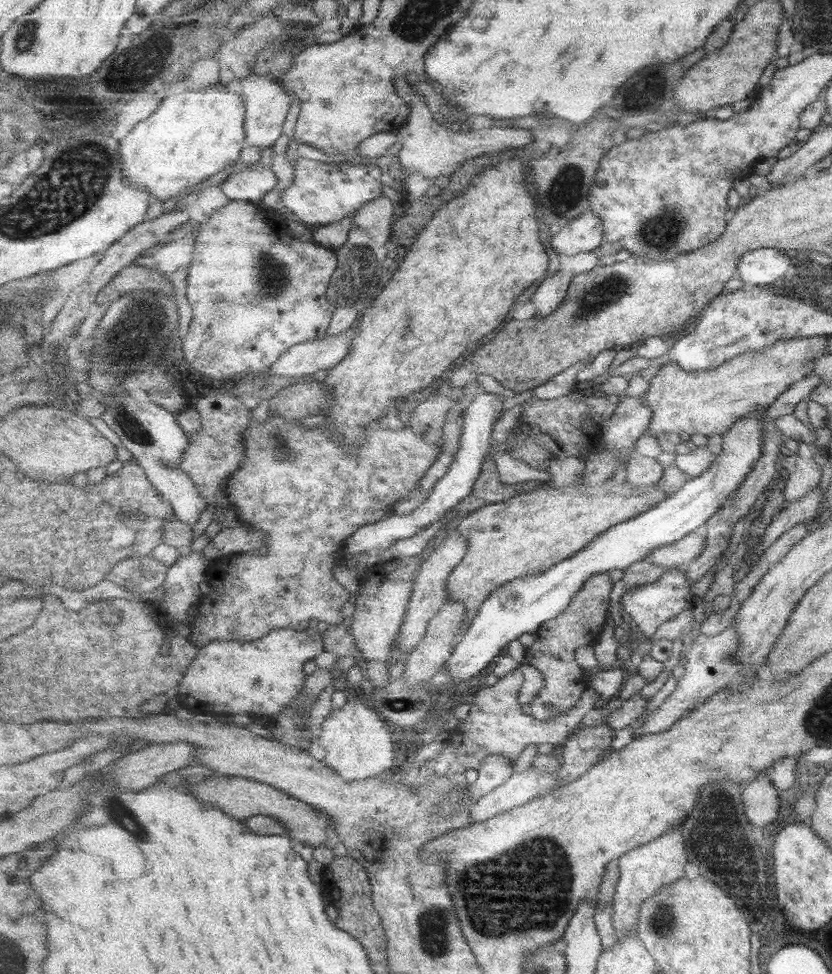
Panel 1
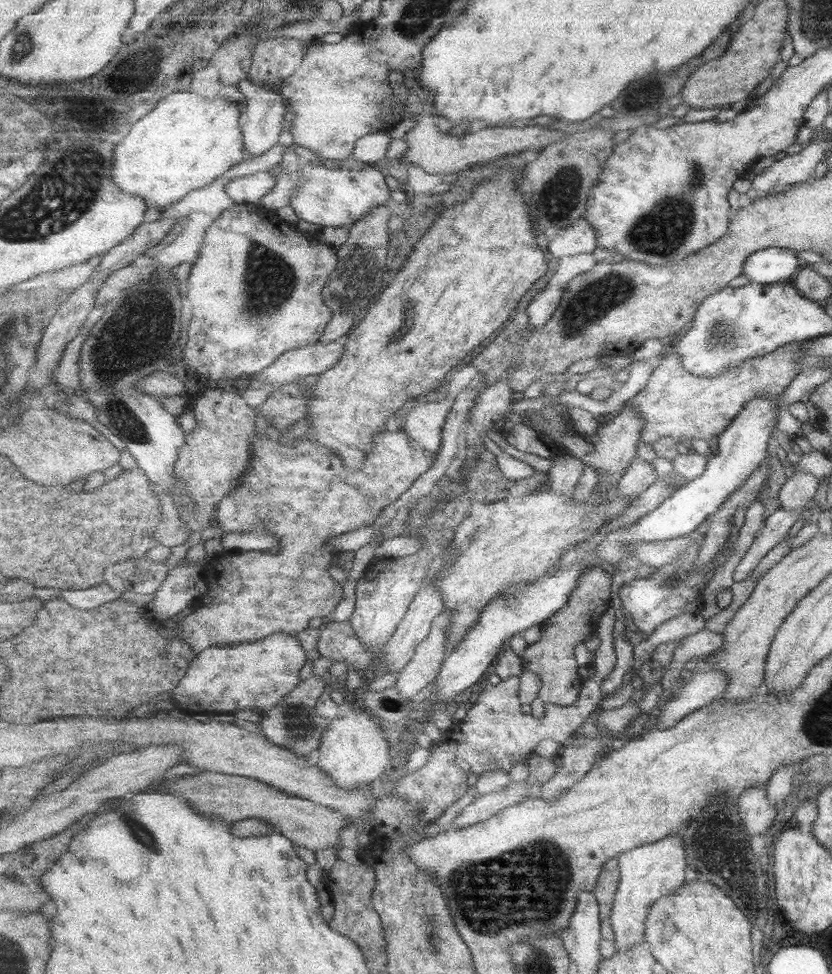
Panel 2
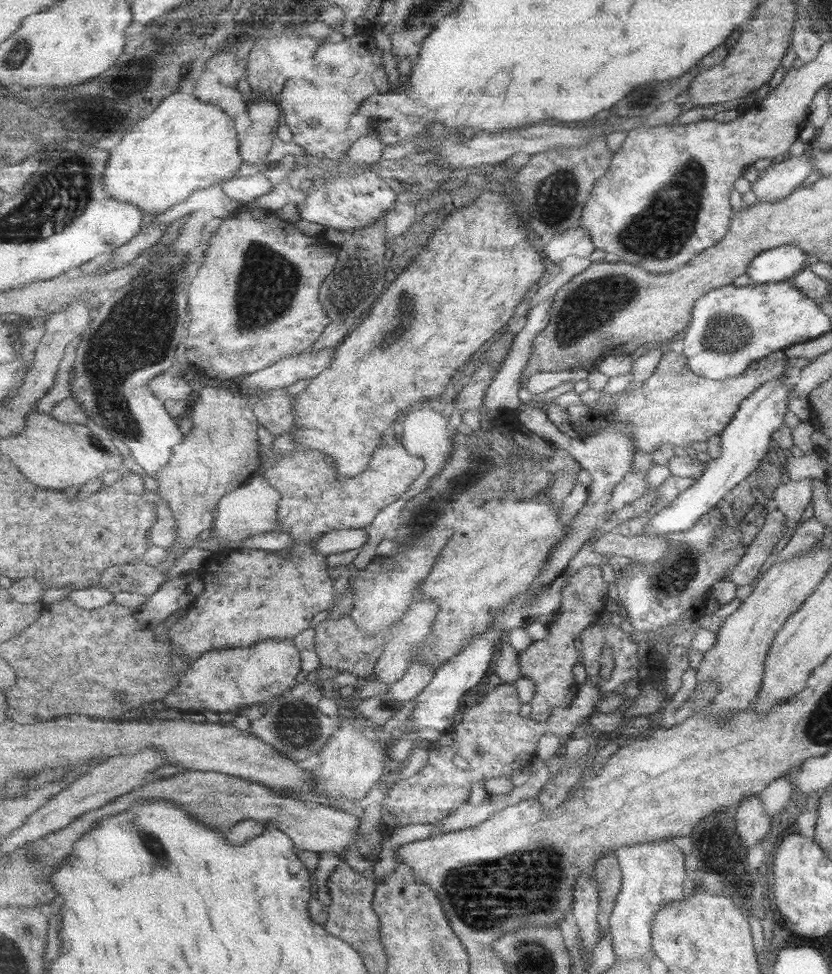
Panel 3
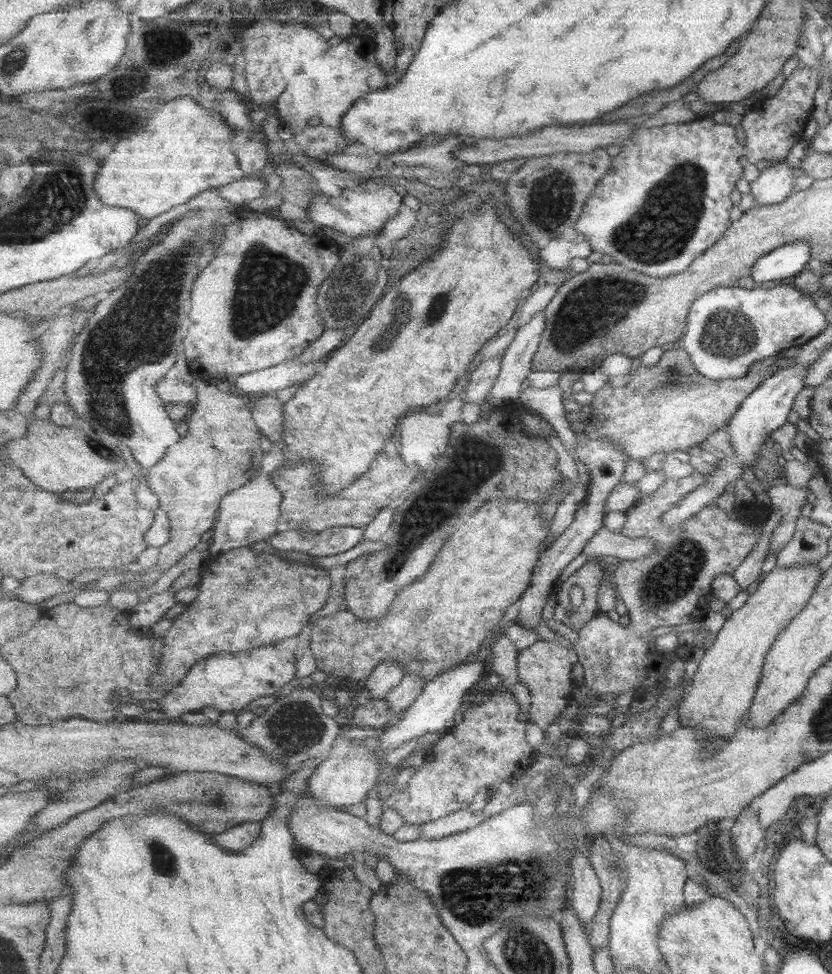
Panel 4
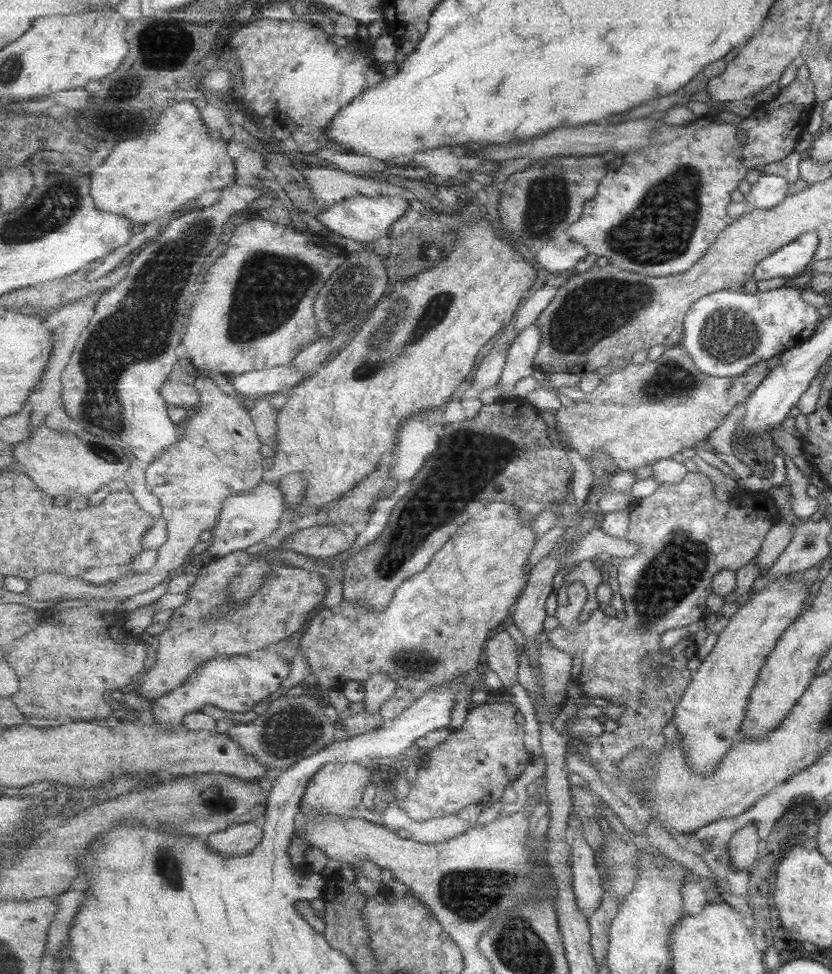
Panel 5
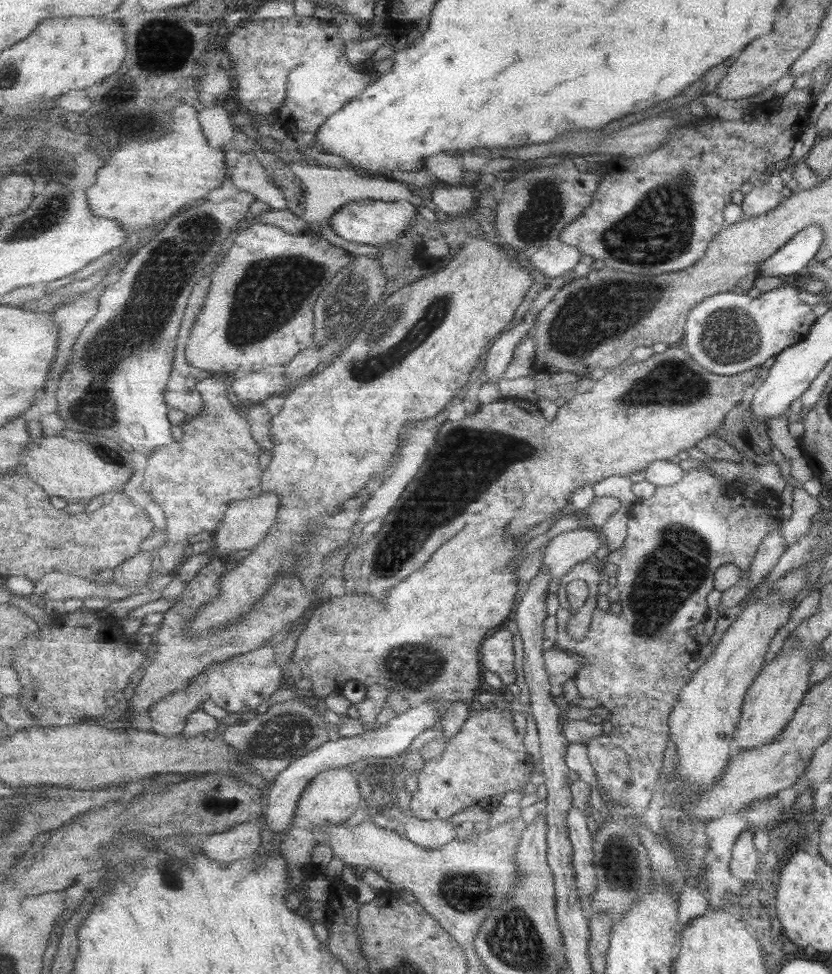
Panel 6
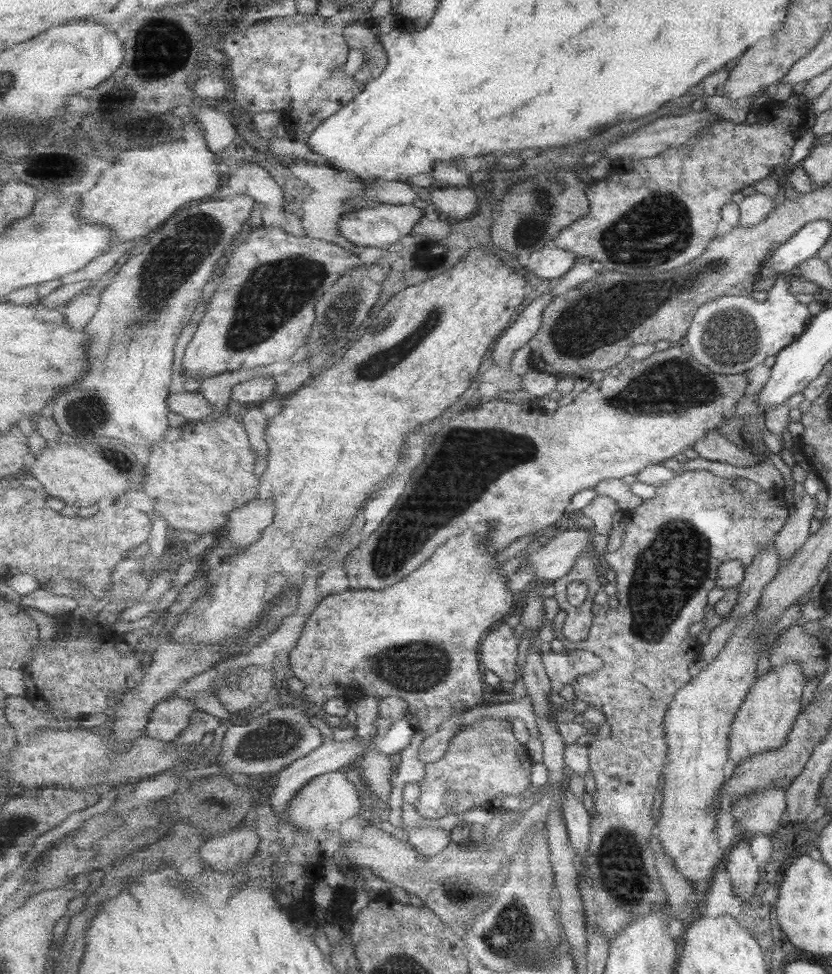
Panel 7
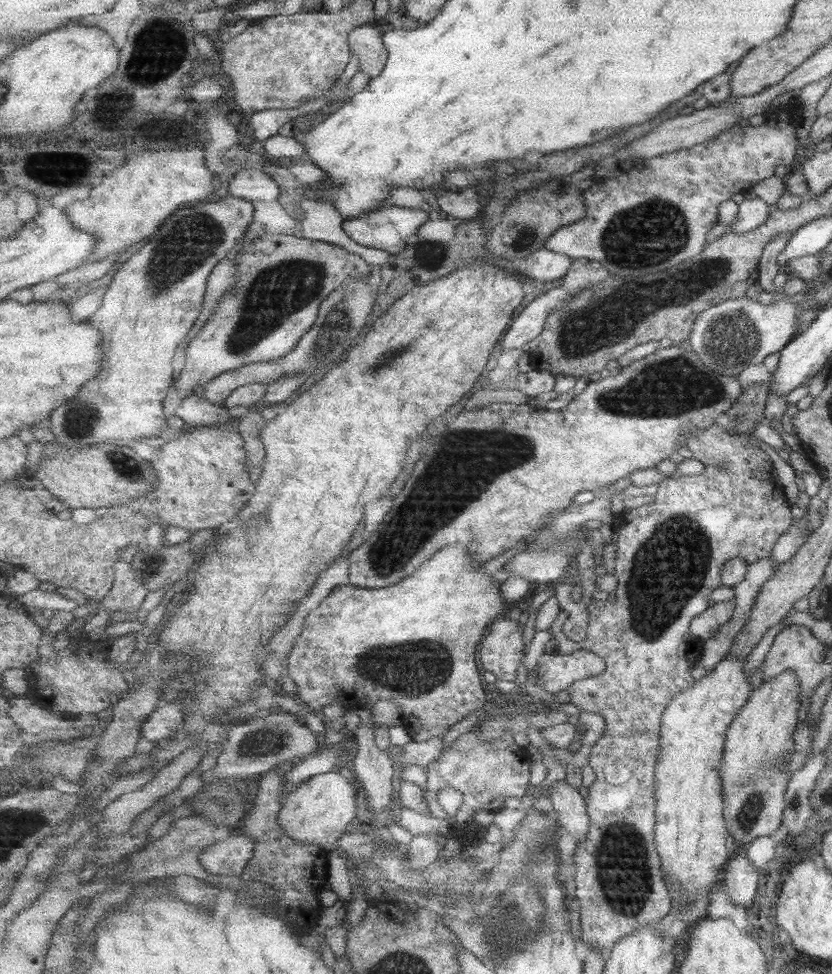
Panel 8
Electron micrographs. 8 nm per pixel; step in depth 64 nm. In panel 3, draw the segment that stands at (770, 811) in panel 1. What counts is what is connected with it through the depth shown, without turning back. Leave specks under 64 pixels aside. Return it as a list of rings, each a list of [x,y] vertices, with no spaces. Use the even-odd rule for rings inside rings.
[[[760,793],[742,799],[734,816],[736,830],[742,839],[742,846],[750,848],[761,842],[770,832],[773,819],[774,817],[766,815],[766,807],[760,799]]]

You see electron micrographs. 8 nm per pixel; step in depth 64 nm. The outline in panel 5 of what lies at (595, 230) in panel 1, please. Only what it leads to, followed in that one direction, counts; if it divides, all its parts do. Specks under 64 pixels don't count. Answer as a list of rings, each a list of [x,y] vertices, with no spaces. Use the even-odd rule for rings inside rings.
[[[576,240],[560,242],[549,241],[537,253],[540,267],[546,268],[554,276],[562,273],[575,273],[580,261],[590,256],[590,249],[586,243]]]

